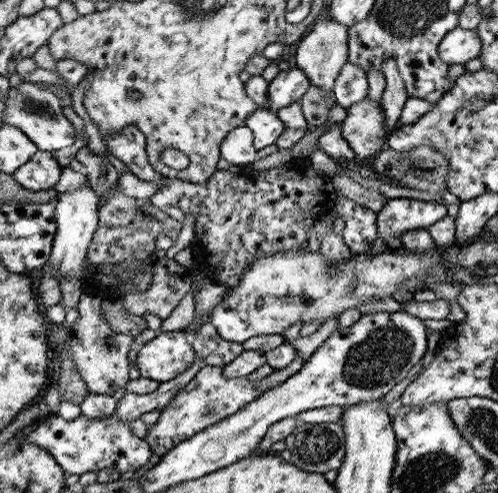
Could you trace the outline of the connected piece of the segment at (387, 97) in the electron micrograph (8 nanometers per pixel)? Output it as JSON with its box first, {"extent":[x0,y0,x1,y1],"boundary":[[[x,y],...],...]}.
{"extent":[380,58,409,129],"boundary":[[[387,58],[382,68],[383,76],[386,80],[386,87],[384,93],[380,99],[380,105],[382,105],[382,111],[384,111],[384,125],[386,129],[395,129],[399,122],[402,110],[404,110],[404,104],[409,99],[407,95],[404,81],[399,75],[396,61],[393,58]]]}

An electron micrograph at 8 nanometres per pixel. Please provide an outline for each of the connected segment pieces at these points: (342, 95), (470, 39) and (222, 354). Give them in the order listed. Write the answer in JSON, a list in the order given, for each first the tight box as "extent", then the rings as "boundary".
[{"extent":[333,62,368,108],"boundary":[[[347,62],[336,77],[333,86],[336,105],[342,108],[350,108],[358,102],[362,102],[368,96],[367,73],[359,66]]]},{"extent":[439,28,482,66],"boundary":[[[453,28],[439,44],[440,58],[451,66],[465,64],[481,53],[482,39],[476,29]]]},{"extent":[181,321,246,367],"boundary":[[[210,321],[204,322],[196,330],[190,330],[190,325],[181,330],[187,340],[192,336],[195,356],[199,356],[204,365],[223,367],[246,351],[242,349],[242,342],[228,342],[221,338]]]}]

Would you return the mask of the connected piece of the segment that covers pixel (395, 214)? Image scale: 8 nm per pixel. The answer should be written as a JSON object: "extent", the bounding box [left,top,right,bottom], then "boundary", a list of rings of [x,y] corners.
{"extent":[377,198,447,241],"boundary":[[[413,198],[388,199],[377,213],[377,233],[381,241],[401,237],[407,230],[428,228],[447,215],[446,204]]]}

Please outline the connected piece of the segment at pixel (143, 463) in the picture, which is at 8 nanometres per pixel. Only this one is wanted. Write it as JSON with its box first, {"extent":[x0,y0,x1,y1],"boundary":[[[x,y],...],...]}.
{"extent":[15,412,156,476],"boundary":[[[57,412],[55,415],[43,416],[27,427],[31,429],[27,431],[24,428],[15,436],[23,436],[26,442],[37,444],[50,453],[66,476],[85,472],[98,473],[102,468],[115,468],[120,473],[137,472],[144,470],[156,459],[148,441],[136,437],[132,433],[130,422],[119,419],[115,412],[101,419],[88,418],[81,414],[73,421],[62,418]]]}

